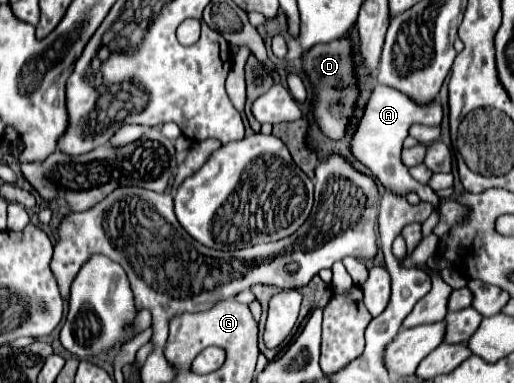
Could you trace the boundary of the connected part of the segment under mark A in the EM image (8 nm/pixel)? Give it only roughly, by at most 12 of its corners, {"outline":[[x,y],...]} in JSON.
{"outline":[[375,85],[349,133],[353,161],[385,191],[413,191],[437,207],[433,189],[401,163],[413,123],[435,127],[437,101],[417,105]]}

